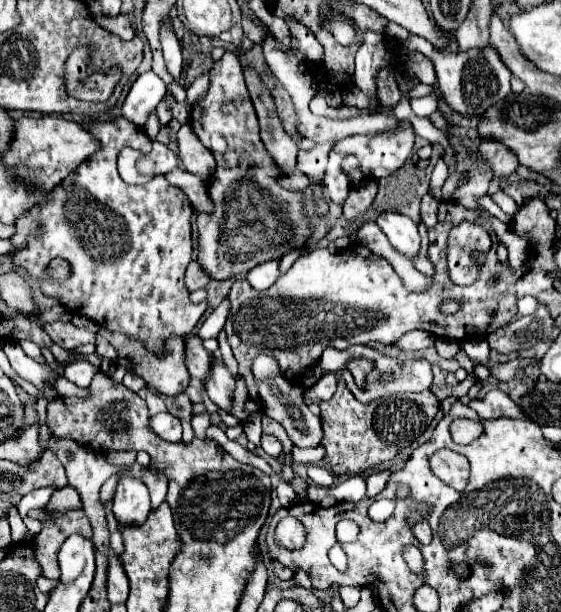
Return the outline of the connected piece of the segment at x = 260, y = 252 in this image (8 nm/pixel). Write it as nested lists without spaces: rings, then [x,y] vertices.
[[[225,51],[221,61],[213,65],[209,93],[193,105],[189,123],[217,161],[215,175],[209,179],[209,197],[215,203],[215,213],[197,215],[197,261],[205,271],[209,271],[211,279],[239,275],[259,263],[279,259],[291,249],[301,247],[309,237],[309,223],[303,217],[301,195],[283,189],[275,181],[281,173],[259,137],[257,113],[253,109],[239,59],[233,51]]]

